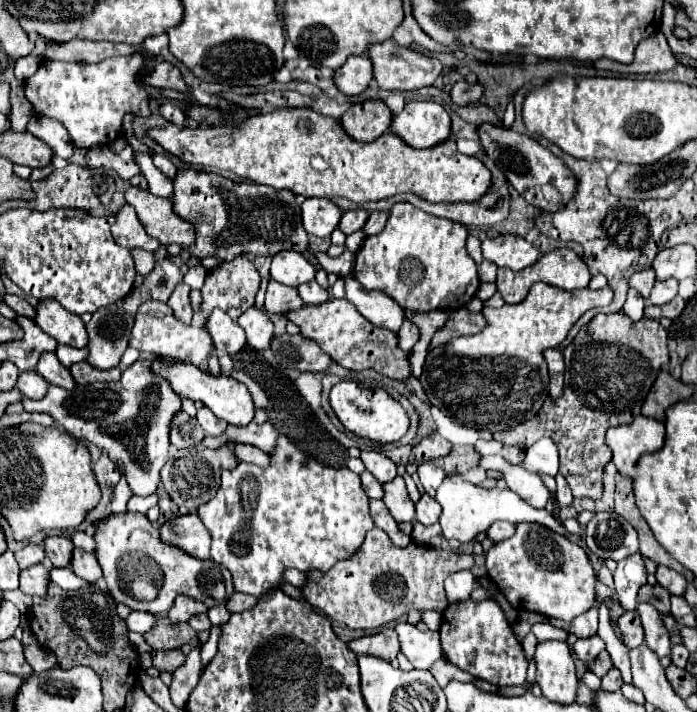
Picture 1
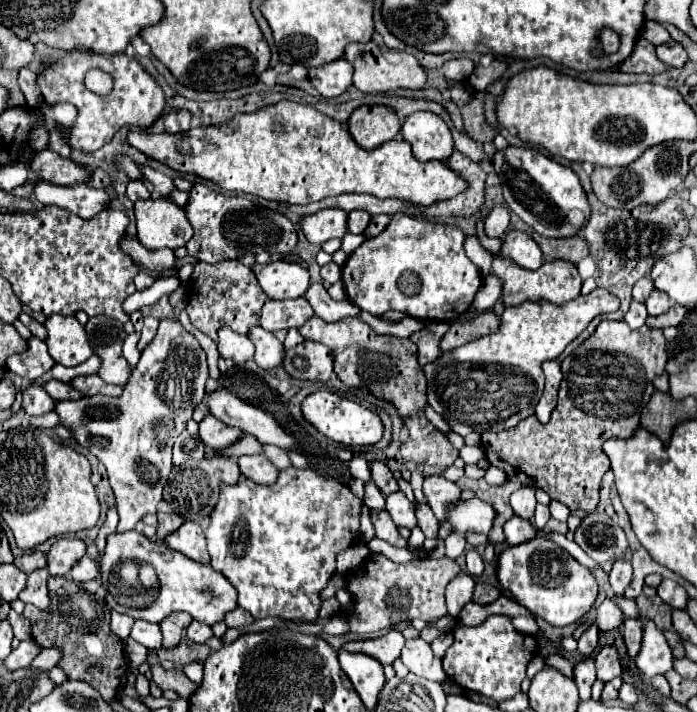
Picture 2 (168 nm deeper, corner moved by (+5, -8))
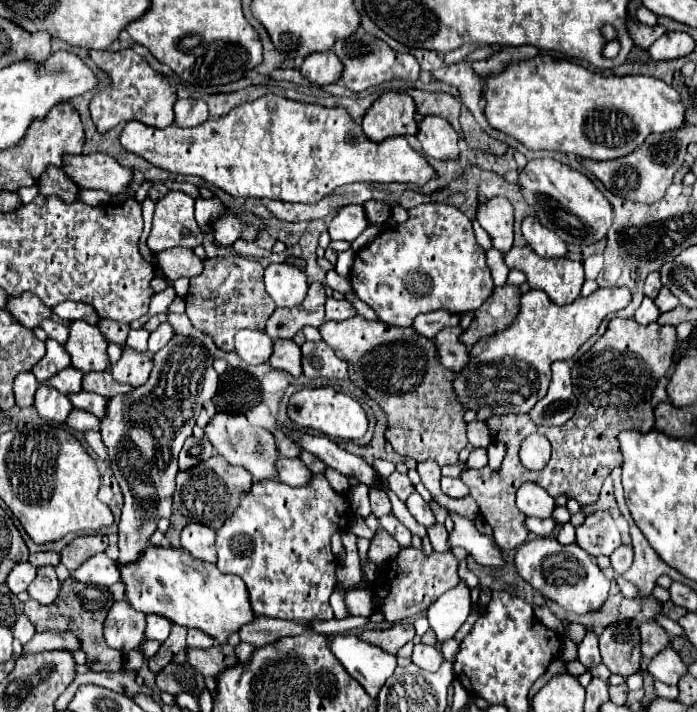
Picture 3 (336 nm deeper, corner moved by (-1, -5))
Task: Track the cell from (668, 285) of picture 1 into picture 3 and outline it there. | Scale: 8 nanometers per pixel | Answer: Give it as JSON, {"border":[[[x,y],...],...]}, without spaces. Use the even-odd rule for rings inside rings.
{"border":[[[662,287],[660,293],[658,293],[658,297],[654,299],[654,303],[664,313],[664,311],[672,311],[678,305],[678,299],[672,295],[672,291],[668,291],[668,287]]]}

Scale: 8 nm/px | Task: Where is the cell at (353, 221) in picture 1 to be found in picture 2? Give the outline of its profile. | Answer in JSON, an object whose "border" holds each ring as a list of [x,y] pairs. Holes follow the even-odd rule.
{"border":[[[354,210],[348,214],[348,232],[352,234],[364,234],[366,226],[370,222],[370,214],[364,210]]]}

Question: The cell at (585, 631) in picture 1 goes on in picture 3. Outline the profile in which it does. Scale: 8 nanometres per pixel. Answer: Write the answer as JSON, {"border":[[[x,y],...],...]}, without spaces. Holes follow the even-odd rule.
{"border":[[[588,631],[586,637],[582,639],[582,643],[578,645],[578,659],[588,669],[600,665],[602,659],[600,659],[600,651],[598,651],[598,637],[592,631]]]}

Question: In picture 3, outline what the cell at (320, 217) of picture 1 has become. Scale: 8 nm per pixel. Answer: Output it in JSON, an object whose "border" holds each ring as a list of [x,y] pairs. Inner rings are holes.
{"border":[[[346,205],[330,221],[328,233],[332,239],[342,239],[342,241],[352,243],[368,225],[370,223],[368,223],[368,217],[362,205]]]}

